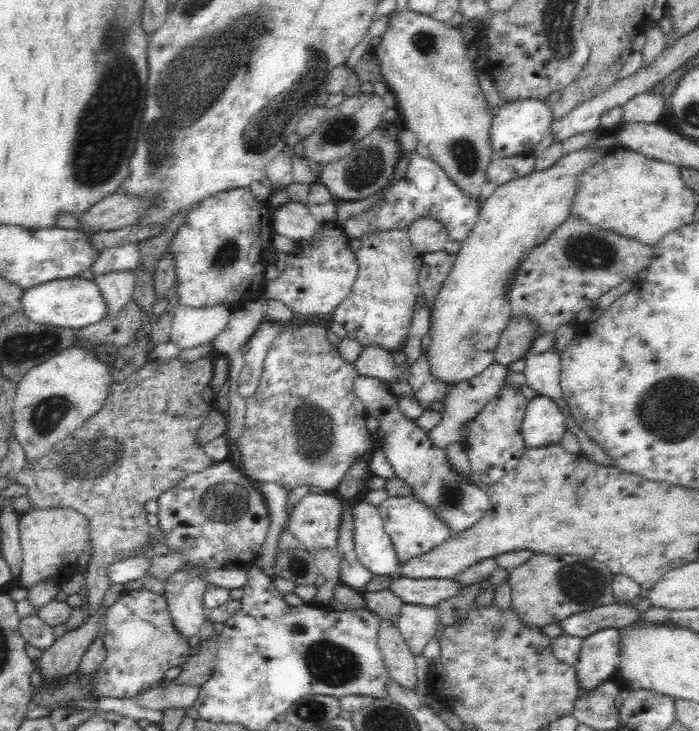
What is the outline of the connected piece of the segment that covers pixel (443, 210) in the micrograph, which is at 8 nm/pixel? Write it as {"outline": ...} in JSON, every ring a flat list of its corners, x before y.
{"outline":[[416,150,403,152,402,157,406,157,408,161,406,176,396,182,384,199,380,200,372,209,350,218,342,227,346,236,353,242,362,234,368,234,374,230,381,232,388,228,408,230,416,218,428,216,440,220,446,226,449,239,461,242,466,240,475,228,481,204,464,196,464,193,446,177,440,166,422,157]]}

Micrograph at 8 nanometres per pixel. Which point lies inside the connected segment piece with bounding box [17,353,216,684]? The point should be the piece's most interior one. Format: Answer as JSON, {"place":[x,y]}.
{"place":[141,442]}

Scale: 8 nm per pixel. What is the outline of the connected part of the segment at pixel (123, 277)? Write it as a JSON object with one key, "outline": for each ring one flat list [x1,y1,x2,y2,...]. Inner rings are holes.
{"outline":[[132,270,128,272,110,272,96,278,98,291,106,303,106,311,101,320,116,318,126,304,132,301,135,292,136,276]]}

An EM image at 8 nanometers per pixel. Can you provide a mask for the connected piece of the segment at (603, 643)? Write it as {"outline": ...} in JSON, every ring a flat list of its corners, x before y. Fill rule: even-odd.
{"outline":[[606,627,583,639,579,664,575,667,581,689,596,689,602,682,618,674,622,665,622,633]]}

